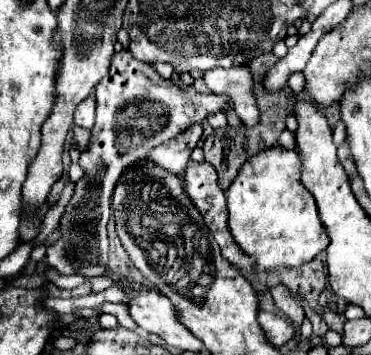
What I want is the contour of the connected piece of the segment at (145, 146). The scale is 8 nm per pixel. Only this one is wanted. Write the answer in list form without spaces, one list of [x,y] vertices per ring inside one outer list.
[[[124,49],[114,53],[110,71],[96,85],[94,93],[96,125],[92,129],[88,153],[80,155],[80,167],[86,169],[86,177],[76,183],[74,197],[60,219],[62,239],[46,249],[46,257],[38,263],[36,273],[42,273],[42,269],[48,265],[64,275],[102,275],[108,263],[106,225],[110,217],[110,197],[122,171],[148,155],[156,145],[178,137],[192,125],[202,123],[210,111],[220,111],[224,105],[230,105],[228,97],[212,93],[204,95],[194,89],[182,91],[172,81],[162,79],[152,65],[134,59]]]

